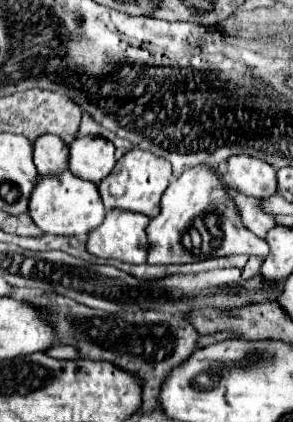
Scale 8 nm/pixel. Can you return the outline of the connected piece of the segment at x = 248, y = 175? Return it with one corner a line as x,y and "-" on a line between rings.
235,155
227,161
227,169
223,173
223,181
249,197
259,197
267,199
277,193
277,179
275,179
275,169
249,155

